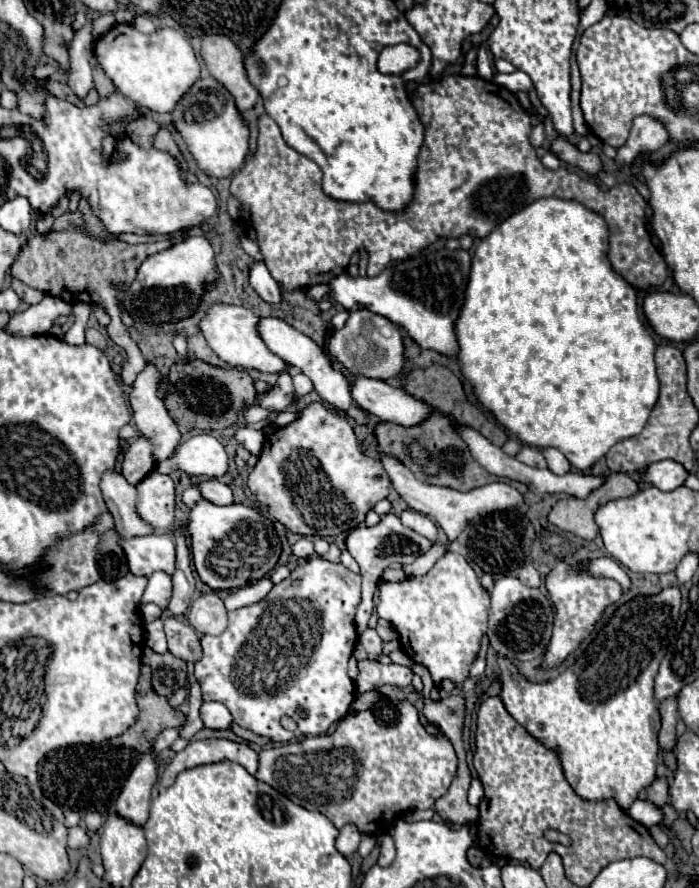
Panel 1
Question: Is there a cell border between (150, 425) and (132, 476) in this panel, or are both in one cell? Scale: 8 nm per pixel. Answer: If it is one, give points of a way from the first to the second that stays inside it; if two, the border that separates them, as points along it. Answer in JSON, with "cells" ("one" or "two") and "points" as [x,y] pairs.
{"cells":"two","points":[[140,435],[145,436],[146,439],[150,440],[150,443],[153,443],[153,456],[154,459],[158,461]]}

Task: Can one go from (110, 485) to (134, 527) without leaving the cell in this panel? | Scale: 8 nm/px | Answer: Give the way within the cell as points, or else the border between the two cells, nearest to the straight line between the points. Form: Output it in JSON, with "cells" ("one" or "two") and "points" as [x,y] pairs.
{"cells":"one","points":[[123,507]]}

